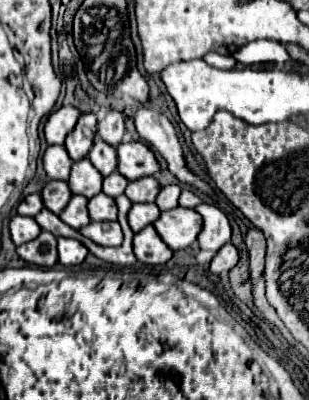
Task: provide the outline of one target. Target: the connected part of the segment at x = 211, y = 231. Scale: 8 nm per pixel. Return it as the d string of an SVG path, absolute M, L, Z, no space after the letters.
M200 203L196 207L196 211L204 219L204 227L198 235L200 249L218 251L222 245L226 245L230 241L230 235L232 235L228 217L216 205L208 205L208 203Z

